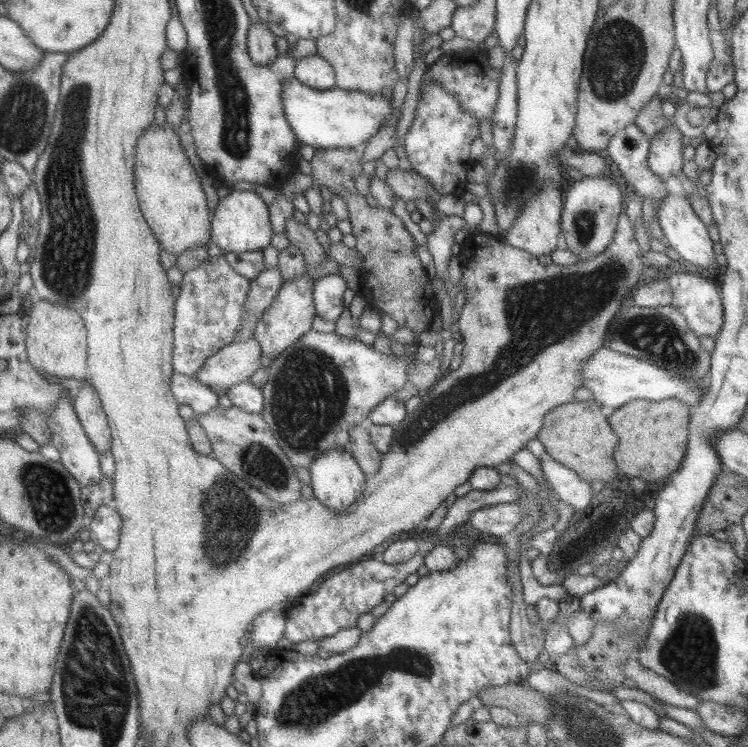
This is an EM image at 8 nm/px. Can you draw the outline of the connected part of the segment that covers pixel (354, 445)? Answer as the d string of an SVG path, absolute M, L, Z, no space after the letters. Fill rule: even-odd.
M366 422L360 426L352 426L349 429L349 441L346 449L350 451L361 472L367 477L373 476L377 472L382 456L371 443L365 424Z

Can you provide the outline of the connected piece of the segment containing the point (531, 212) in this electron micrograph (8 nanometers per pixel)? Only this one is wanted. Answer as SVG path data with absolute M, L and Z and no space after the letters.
M545 183L531 199L525 199L524 207L521 208L521 213L517 216L513 227L507 231L507 235L503 236L503 240L507 244L515 248L524 250L530 256L549 256L555 250L555 242L559 238L560 218L563 206L563 191L557 189L549 183Z

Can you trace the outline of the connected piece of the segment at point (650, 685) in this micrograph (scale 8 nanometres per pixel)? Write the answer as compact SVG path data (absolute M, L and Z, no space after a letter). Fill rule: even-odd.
M635 656L627 657L623 665L623 674L625 678L635 683L635 688L649 694L655 701L665 703L665 705L681 708L695 709L700 700L697 697L678 690L673 683L649 670L639 666Z

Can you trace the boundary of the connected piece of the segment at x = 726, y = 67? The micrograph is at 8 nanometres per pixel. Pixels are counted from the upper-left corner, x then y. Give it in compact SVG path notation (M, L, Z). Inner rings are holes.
M710 6L706 14L708 22L709 36L713 51L712 61L709 63L709 70L706 74L706 92L713 94L719 92L725 84L732 81L731 52L727 53L725 42L723 41L723 28L720 27L719 19L717 18L715 6Z

